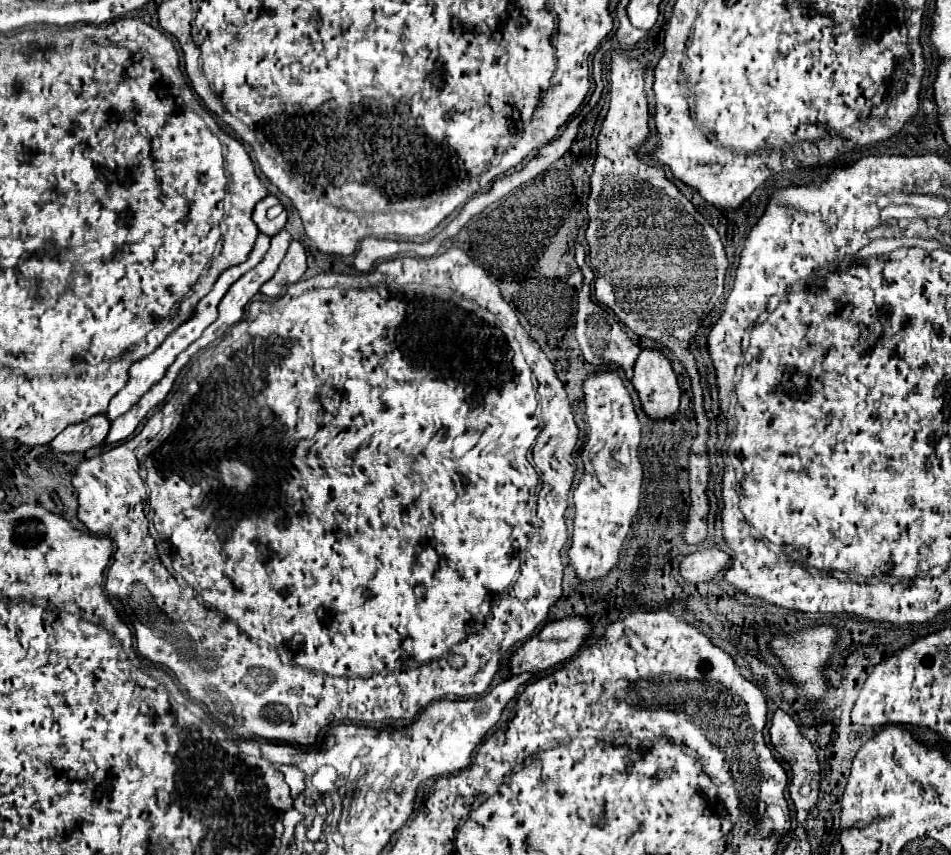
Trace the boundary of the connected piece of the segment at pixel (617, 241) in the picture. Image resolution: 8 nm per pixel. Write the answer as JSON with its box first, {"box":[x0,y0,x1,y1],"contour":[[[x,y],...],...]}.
{"box":[585,52,727,391],"contour":[[[614,52],[611,57],[610,68],[610,106],[611,109],[607,111],[605,115],[605,121],[601,125],[601,133],[597,137],[597,157],[595,157],[595,165],[593,165],[593,175],[591,175],[591,191],[589,191],[589,199],[587,199],[587,213],[589,213],[589,225],[587,225],[587,231],[585,231],[585,239],[587,239],[587,245],[589,245],[589,259],[591,259],[591,267],[593,271],[597,271],[595,275],[595,297],[597,301],[601,301],[603,305],[611,307],[615,311],[615,315],[633,331],[637,333],[639,337],[651,337],[655,341],[661,341],[663,345],[671,347],[675,351],[675,355],[683,361],[683,365],[687,367],[687,373],[691,377],[691,385],[693,385],[693,391],[703,391],[701,389],[701,377],[699,377],[699,369],[695,365],[695,357],[689,349],[691,345],[691,339],[695,337],[697,329],[701,327],[701,321],[705,319],[705,315],[713,309],[717,297],[723,293],[723,277],[725,277],[725,271],[727,271],[727,255],[725,255],[725,249],[723,249],[723,243],[719,239],[719,233],[715,231],[715,227],[695,209],[695,205],[665,177],[665,171],[661,167],[651,167],[651,165],[645,165],[641,159],[637,159],[637,147],[639,143],[645,141],[647,137],[647,121],[649,121],[649,111],[647,111],[647,99],[645,99],[644,91],[644,73],[643,66],[620,52]]]}

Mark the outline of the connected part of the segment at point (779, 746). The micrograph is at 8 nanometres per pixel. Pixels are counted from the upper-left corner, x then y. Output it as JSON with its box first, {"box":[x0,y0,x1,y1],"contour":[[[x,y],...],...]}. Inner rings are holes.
{"box":[769,709,821,791],"contour":[[[777,709],[773,713],[769,735],[775,751],[783,755],[783,761],[793,771],[791,783],[811,783],[811,791],[817,791],[817,785],[821,781],[817,753],[785,711]]]}

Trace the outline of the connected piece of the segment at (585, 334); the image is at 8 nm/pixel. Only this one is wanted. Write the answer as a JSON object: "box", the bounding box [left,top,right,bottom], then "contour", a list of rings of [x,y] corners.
{"box":[575,281,639,379],"contour":[[[583,281],[583,287],[579,291],[579,297],[577,297],[577,315],[575,315],[575,329],[577,329],[577,343],[583,351],[583,357],[589,361],[589,363],[595,363],[595,365],[607,365],[607,363],[615,363],[611,367],[619,367],[625,371],[625,375],[631,379],[631,373],[633,373],[633,365],[635,365],[635,359],[639,355],[639,343],[633,341],[625,329],[619,325],[619,321],[605,309],[601,307],[599,303],[595,303],[591,299],[591,293],[589,293],[589,285],[591,281]]]}

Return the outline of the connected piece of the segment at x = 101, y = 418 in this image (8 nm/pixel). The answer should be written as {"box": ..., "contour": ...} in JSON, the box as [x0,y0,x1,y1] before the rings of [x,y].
{"box":[51,413,111,453],"contour":[[[105,413],[93,415],[87,421],[81,421],[81,423],[75,423],[75,425],[69,425],[67,429],[63,429],[63,433],[59,433],[51,441],[51,447],[61,453],[87,451],[89,447],[103,443],[103,439],[107,437],[109,425],[111,423]]]}

